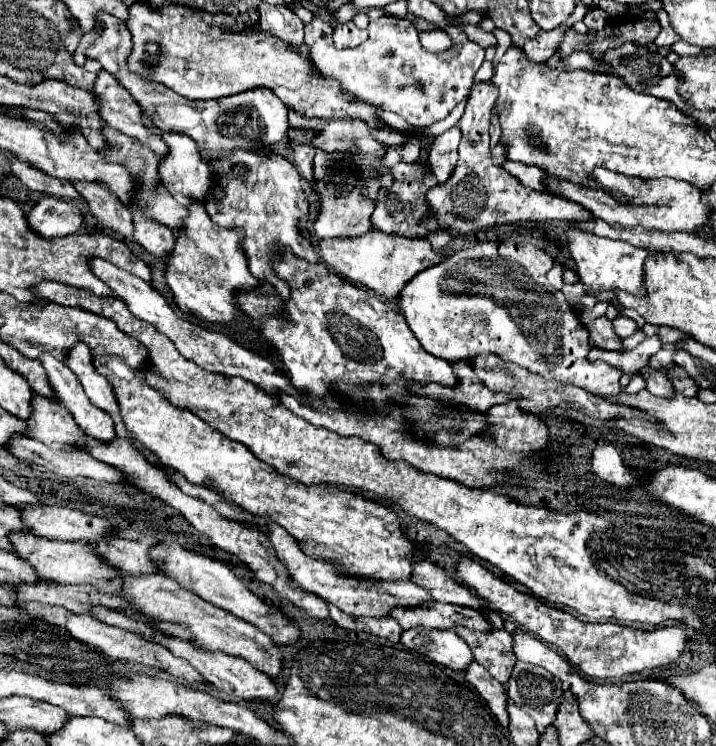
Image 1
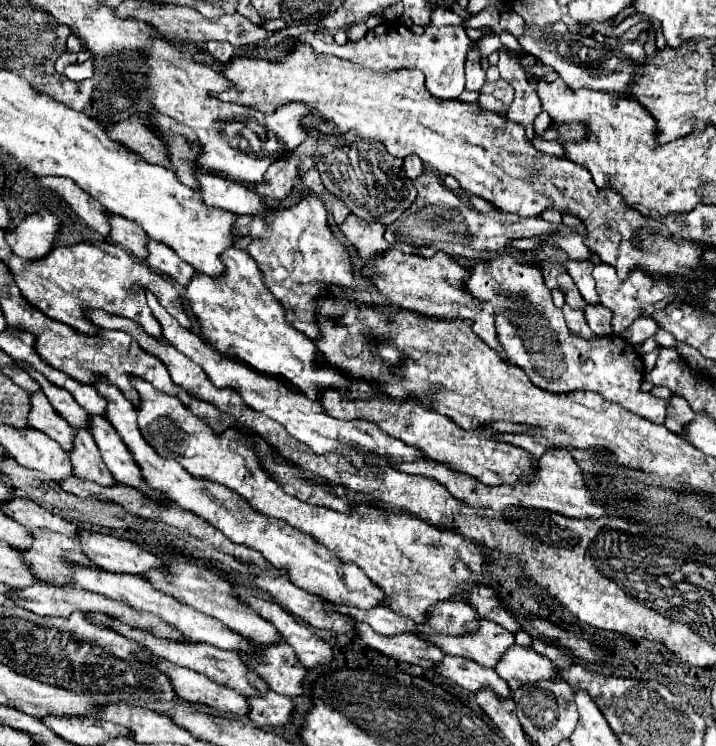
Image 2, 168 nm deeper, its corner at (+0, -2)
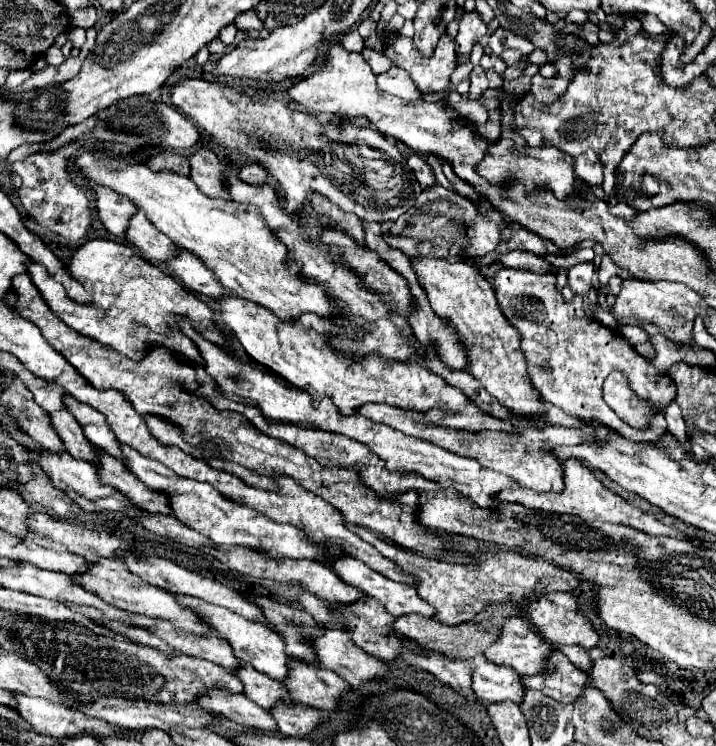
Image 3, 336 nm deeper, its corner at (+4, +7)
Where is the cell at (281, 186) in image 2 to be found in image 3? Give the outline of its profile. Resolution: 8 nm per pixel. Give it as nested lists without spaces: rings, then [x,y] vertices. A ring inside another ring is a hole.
[[[246,164],[242,176],[244,176],[242,180],[250,182],[250,184],[264,184],[266,182],[266,170],[258,164]]]

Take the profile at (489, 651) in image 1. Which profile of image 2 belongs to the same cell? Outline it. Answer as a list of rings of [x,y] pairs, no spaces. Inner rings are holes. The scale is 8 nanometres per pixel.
[[[512,645],[506,651],[506,655],[496,665],[496,673],[500,673],[512,691],[522,685],[552,681],[560,677],[560,669],[548,657],[520,645]]]

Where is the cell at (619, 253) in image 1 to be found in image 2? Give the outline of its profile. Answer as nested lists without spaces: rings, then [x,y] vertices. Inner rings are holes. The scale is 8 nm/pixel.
[[[598,263],[594,267],[594,279],[596,279],[596,291],[600,297],[600,305],[604,305],[612,311],[612,329],[616,335],[620,331],[624,331],[626,327],[630,327],[632,321],[640,317],[640,313],[644,311],[646,305],[660,303],[666,297],[680,297],[680,291],[646,277],[642,271],[634,271],[626,281],[622,281],[622,279],[618,279],[616,269],[612,265],[604,265],[604,263]]]

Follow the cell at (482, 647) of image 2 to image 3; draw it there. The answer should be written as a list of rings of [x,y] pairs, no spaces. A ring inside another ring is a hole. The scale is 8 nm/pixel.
[[[506,618],[498,640],[484,650],[488,662],[514,668],[518,674],[536,674],[544,670],[544,658],[554,650],[530,622],[522,618]]]

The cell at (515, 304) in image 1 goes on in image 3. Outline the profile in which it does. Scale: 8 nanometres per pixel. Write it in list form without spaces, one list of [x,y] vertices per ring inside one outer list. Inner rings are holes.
[[[500,268],[492,278],[492,286],[502,314],[522,338],[522,354],[526,358],[528,376],[546,402],[580,420],[596,418],[636,442],[654,442],[660,434],[664,434],[666,418],[652,418],[650,428],[644,430],[632,428],[622,418],[616,418],[616,412],[610,410],[602,398],[602,384],[610,372],[618,370],[628,378],[628,386],[638,398],[664,410],[676,396],[672,378],[656,372],[656,368],[644,360],[618,330],[606,328],[588,318],[580,296],[566,302],[556,290],[556,278],[540,278],[518,268]]]

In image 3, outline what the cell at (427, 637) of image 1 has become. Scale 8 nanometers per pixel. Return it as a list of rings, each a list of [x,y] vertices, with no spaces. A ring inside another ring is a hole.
[[[478,654],[474,658],[472,692],[482,702],[510,700],[520,704],[520,698],[524,696],[524,686],[512,668],[490,664],[484,654]]]

